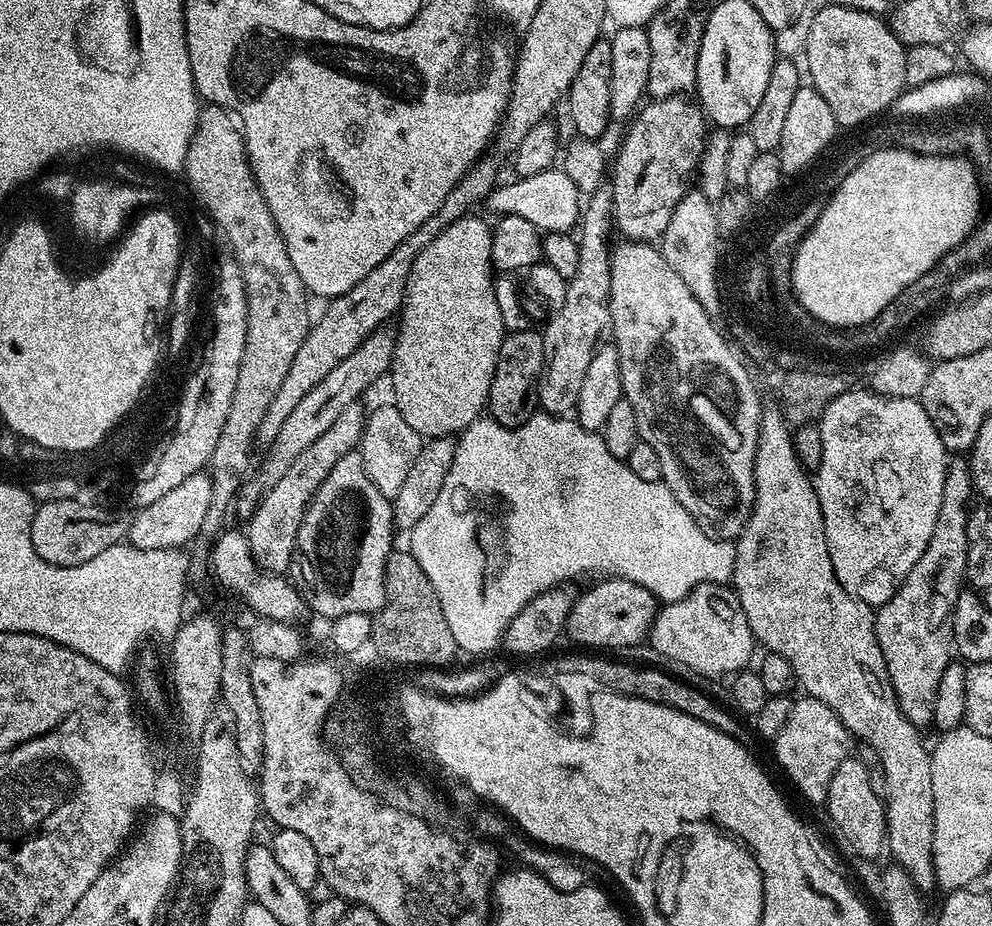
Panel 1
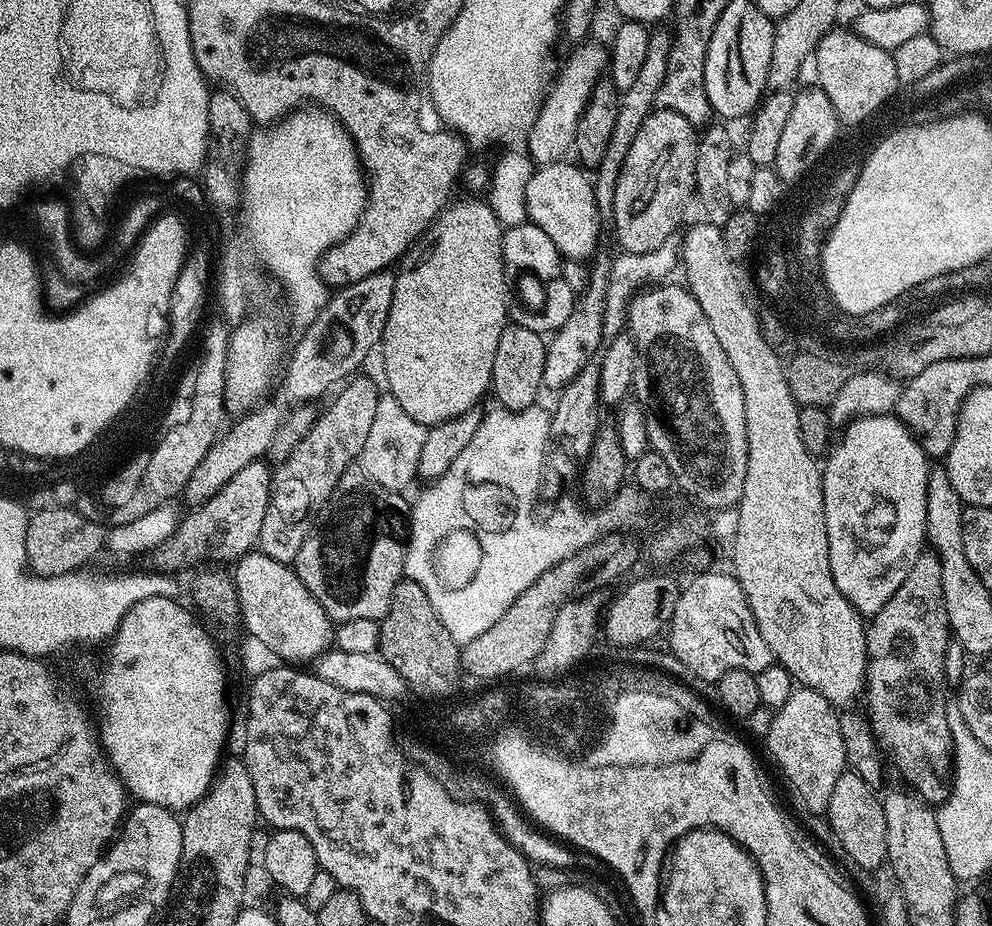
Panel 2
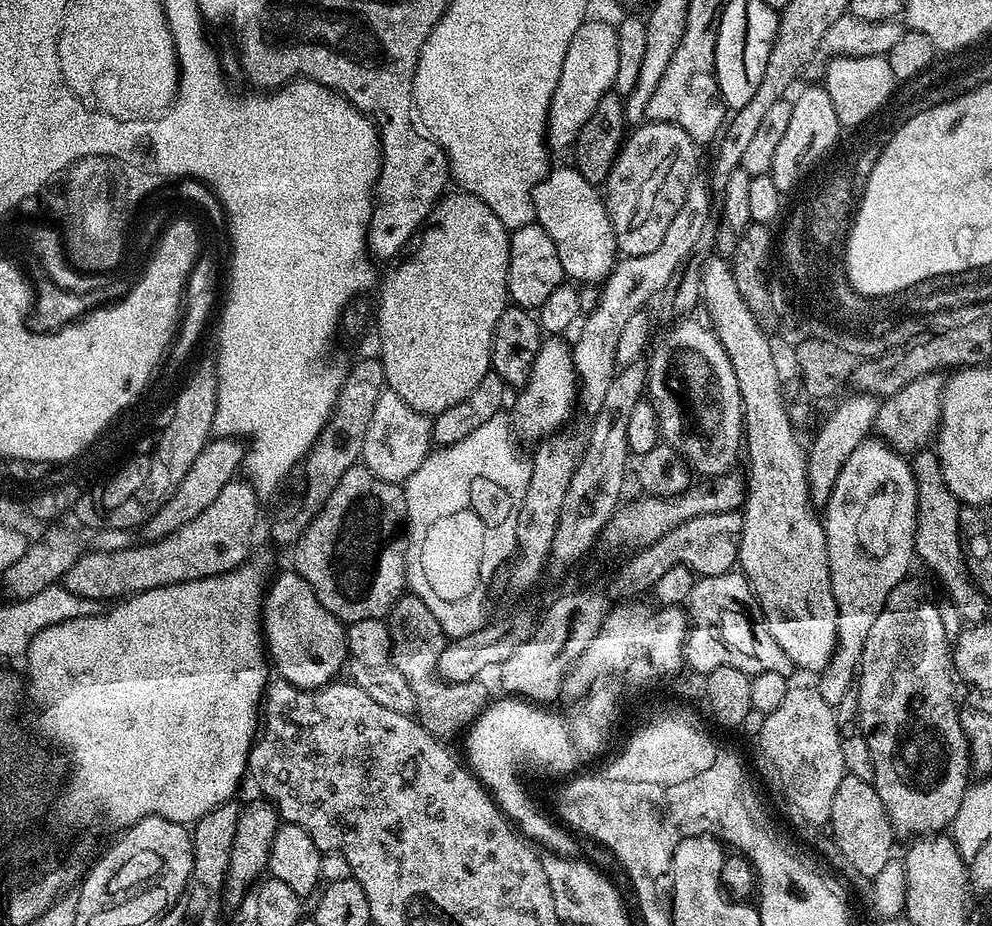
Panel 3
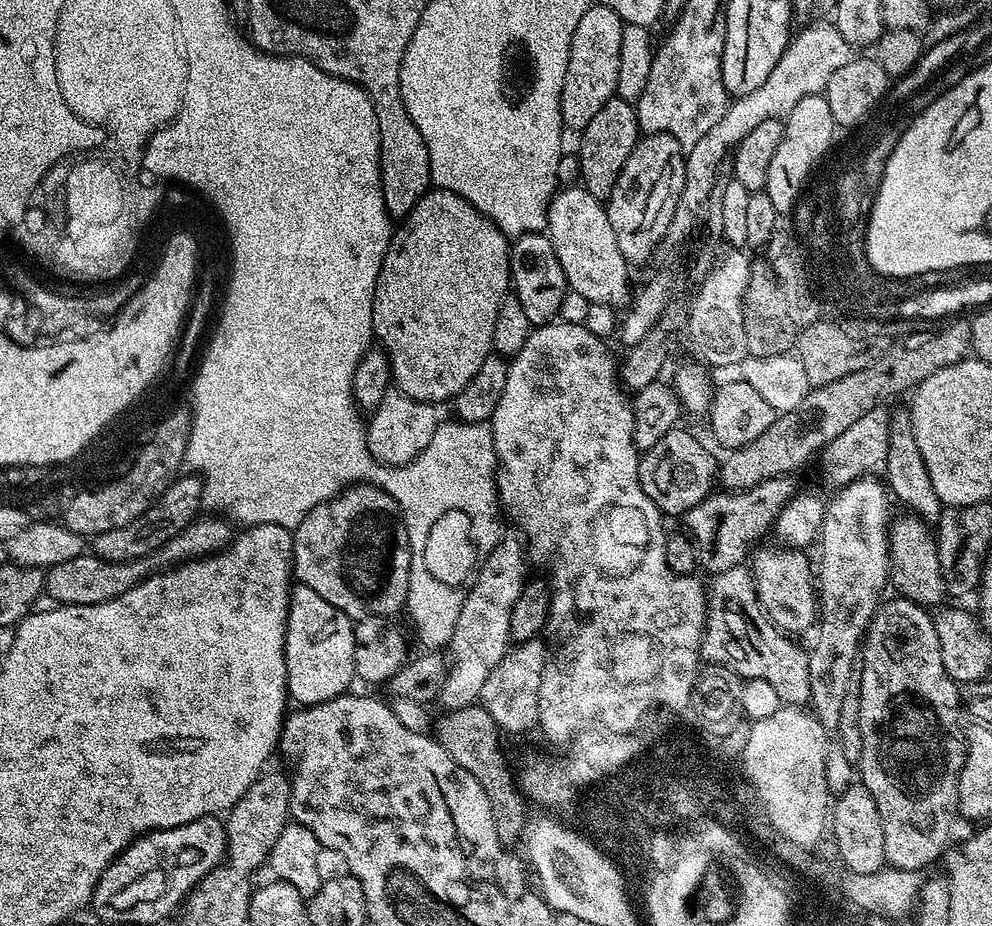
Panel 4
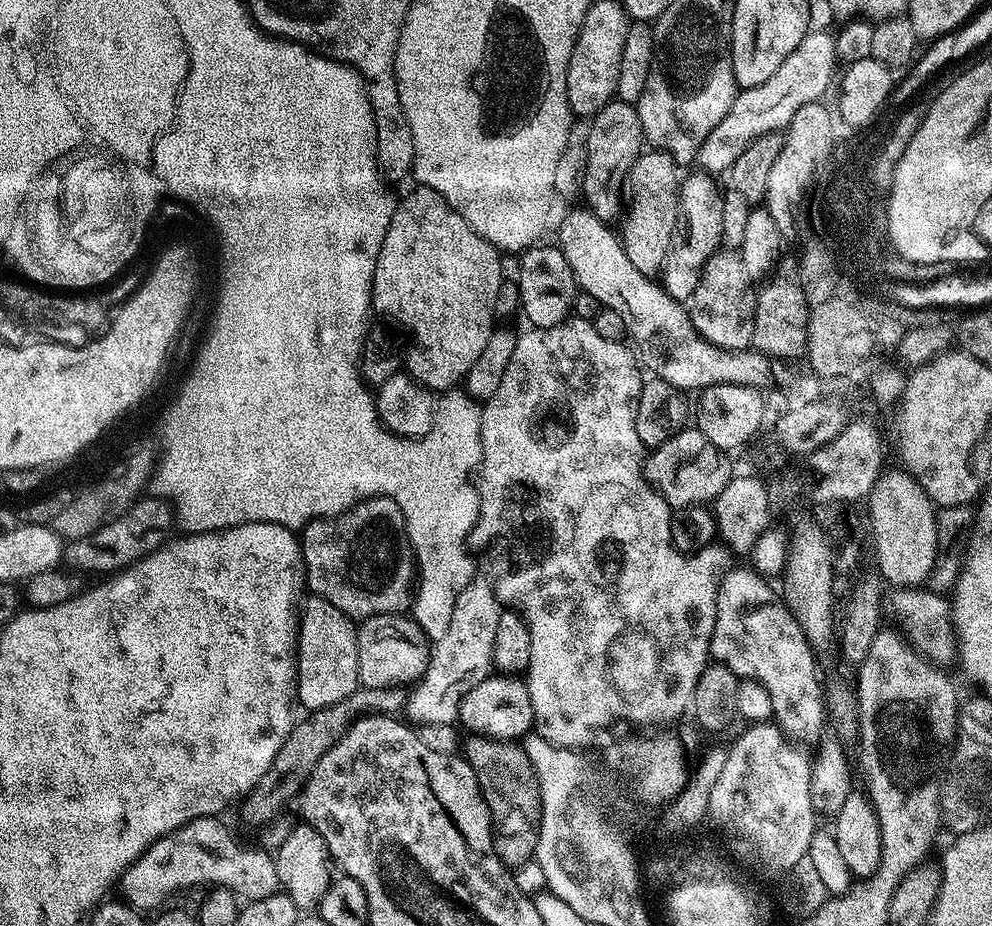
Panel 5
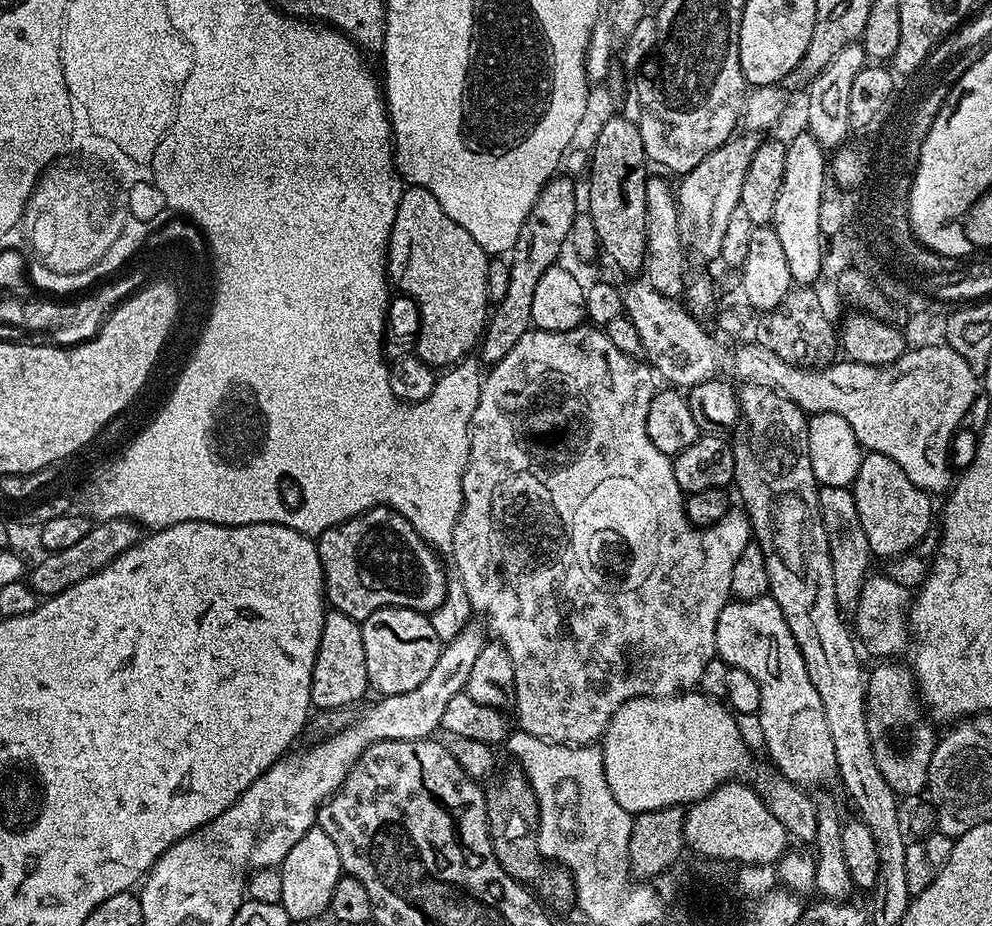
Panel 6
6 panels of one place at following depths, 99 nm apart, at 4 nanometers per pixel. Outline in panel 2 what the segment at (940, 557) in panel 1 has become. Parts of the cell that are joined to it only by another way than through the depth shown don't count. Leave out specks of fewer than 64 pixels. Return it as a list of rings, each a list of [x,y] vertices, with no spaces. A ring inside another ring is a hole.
[[[921,554],[921,556],[916,559],[914,566],[910,566],[910,574],[906,574],[902,586],[898,586],[898,590],[894,590],[894,598],[890,598],[890,602],[886,602],[886,606],[882,606],[882,610],[878,610],[878,614],[871,617],[866,631],[868,633],[868,678],[866,681],[866,701],[868,700],[868,720],[872,723],[872,732],[876,735],[877,742],[884,747],[885,754],[892,759],[893,766],[900,771],[901,778],[909,784],[905,785],[907,785],[915,795],[919,796],[921,800],[926,800],[933,806],[939,806],[948,799],[948,790],[953,773],[952,735],[950,734],[950,722],[948,721],[950,692],[946,687],[943,674],[943,655],[946,654],[946,646],[950,639],[950,629],[948,627],[948,615],[946,614],[946,598],[942,598],[942,566],[940,565],[939,555]]]

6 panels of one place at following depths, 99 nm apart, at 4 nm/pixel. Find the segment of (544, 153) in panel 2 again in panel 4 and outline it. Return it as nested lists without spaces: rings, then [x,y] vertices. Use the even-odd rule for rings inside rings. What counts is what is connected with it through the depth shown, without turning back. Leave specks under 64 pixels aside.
[[[589,5],[587,12],[582,14],[574,30],[574,38],[571,39],[570,59],[560,99],[563,122],[567,129],[574,129],[574,132],[583,130],[609,97],[615,95],[624,25],[618,14],[606,5]]]

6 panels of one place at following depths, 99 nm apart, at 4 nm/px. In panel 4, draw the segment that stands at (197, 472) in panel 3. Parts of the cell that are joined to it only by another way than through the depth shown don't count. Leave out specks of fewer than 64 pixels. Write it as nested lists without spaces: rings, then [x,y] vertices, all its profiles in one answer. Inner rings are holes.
[[[187,475],[173,479],[171,485],[156,497],[153,504],[142,514],[138,514],[138,518],[134,518],[134,522],[126,522],[126,526],[117,526],[115,530],[106,530],[91,537],[91,551],[110,562],[130,562],[151,558],[163,544],[170,542],[170,538],[183,532],[187,524],[197,519],[198,511],[202,506],[202,484],[195,475]]]

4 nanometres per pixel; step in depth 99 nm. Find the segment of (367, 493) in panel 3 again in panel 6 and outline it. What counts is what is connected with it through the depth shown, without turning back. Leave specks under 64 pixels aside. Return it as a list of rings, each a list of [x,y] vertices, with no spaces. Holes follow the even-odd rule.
[[[370,508],[358,516],[352,516],[345,524],[326,530],[316,540],[318,558],[324,571],[324,594],[333,609],[346,614],[357,622],[370,618],[379,608],[409,608],[415,612],[431,614],[448,593],[449,573],[444,573],[444,564],[435,548],[424,541],[400,512],[392,508]]]

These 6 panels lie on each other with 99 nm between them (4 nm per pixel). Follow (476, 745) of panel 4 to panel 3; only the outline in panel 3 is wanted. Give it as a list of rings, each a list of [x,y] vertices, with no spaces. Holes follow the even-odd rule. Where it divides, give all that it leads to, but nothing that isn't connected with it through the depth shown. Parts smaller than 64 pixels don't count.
[[[405,594],[397,600],[396,605],[386,617],[386,623],[390,630],[390,646],[392,655],[390,657],[391,667],[397,668],[410,682],[410,690],[416,695],[415,715],[418,722],[430,735],[435,736],[441,742],[449,742],[468,730],[476,720],[476,716],[482,714],[490,703],[490,695],[483,688],[483,683],[473,682],[471,684],[447,684],[440,679],[437,672],[438,658],[442,654],[446,637],[442,626],[438,626],[438,618],[422,602],[422,598],[411,594]]]

